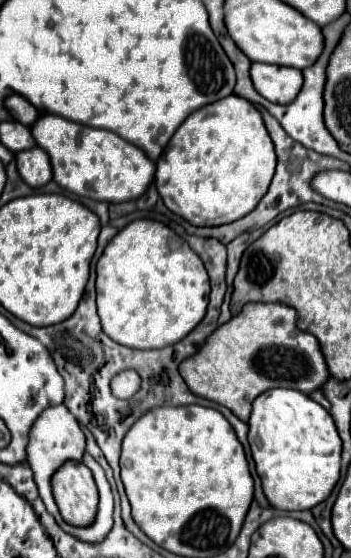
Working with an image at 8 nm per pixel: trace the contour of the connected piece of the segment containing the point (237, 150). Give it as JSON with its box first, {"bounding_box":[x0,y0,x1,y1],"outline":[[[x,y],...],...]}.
{"bounding_box":[155,95,275,227],"outline":[[[237,95],[191,113],[157,159],[155,185],[167,209],[197,227],[217,227],[245,217],[267,193],[275,173],[273,141],[257,107]]]}

